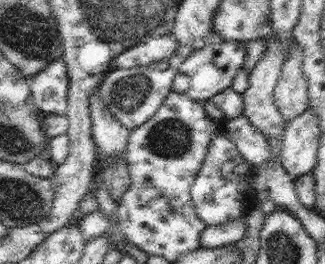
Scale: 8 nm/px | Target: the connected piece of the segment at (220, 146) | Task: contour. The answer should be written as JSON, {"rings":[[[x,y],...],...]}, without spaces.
{"rings":[[[219,126],[217,132],[213,133],[204,164],[190,188],[198,219],[206,226],[212,227],[212,225],[224,225],[228,221],[236,221],[244,216],[256,203],[256,195],[252,186],[254,173],[255,168],[240,156],[236,144],[225,136]]]}

